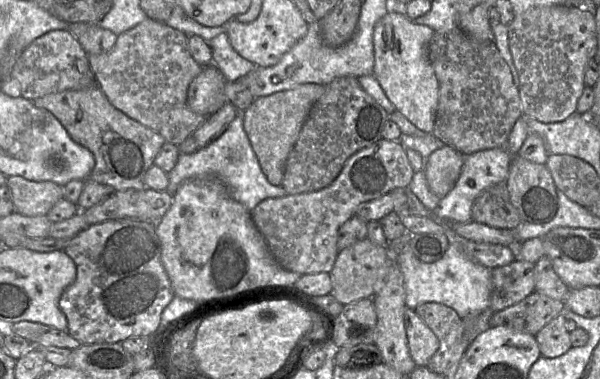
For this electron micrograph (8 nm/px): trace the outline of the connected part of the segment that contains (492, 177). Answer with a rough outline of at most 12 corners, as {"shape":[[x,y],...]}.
{"shape":[[524,118],[506,147],[464,154],[461,175],[432,218],[472,221],[486,189],[505,182],[512,156],[529,136]]}

